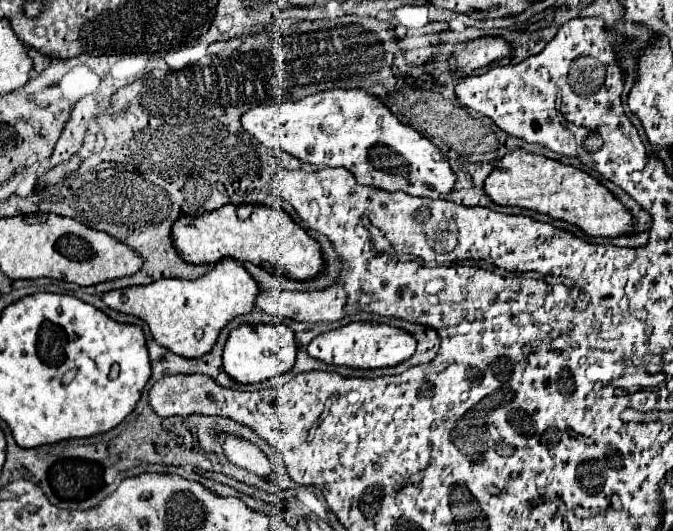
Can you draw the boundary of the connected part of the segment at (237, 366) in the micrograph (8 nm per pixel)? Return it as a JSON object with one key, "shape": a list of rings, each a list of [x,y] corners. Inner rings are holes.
{"shape":[[[268,323],[268,325],[240,325],[230,331],[224,351],[222,351],[222,363],[230,377],[238,379],[238,383],[256,383],[272,379],[280,373],[286,373],[292,369],[296,359],[296,343],[294,333],[288,325]]]}

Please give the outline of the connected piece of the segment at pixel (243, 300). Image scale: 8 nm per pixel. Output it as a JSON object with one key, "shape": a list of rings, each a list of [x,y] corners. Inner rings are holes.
{"shape":[[[224,259],[218,261],[206,275],[194,281],[160,279],[148,285],[130,285],[124,289],[106,291],[102,301],[116,311],[144,319],[158,345],[182,357],[200,357],[212,349],[220,329],[228,321],[250,313],[256,293],[258,285],[248,275],[248,271],[232,259]]]}

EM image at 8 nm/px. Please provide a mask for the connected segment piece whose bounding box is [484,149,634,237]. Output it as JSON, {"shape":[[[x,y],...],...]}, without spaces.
{"shape":[[[524,149],[508,151],[484,181],[484,193],[498,205],[526,207],[538,213],[546,213],[552,219],[562,219],[578,225],[586,235],[592,237],[618,237],[632,231],[632,215],[622,203],[602,187],[588,173],[562,165],[544,155],[534,155]]]}

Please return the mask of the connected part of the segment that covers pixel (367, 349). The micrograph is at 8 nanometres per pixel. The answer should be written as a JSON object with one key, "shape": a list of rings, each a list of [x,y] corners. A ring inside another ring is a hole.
{"shape":[[[354,321],[344,327],[320,333],[308,345],[310,357],[316,357],[330,365],[346,365],[354,369],[390,367],[410,359],[414,349],[416,349],[416,339],[408,331],[382,323],[370,323],[370,321]]]}

